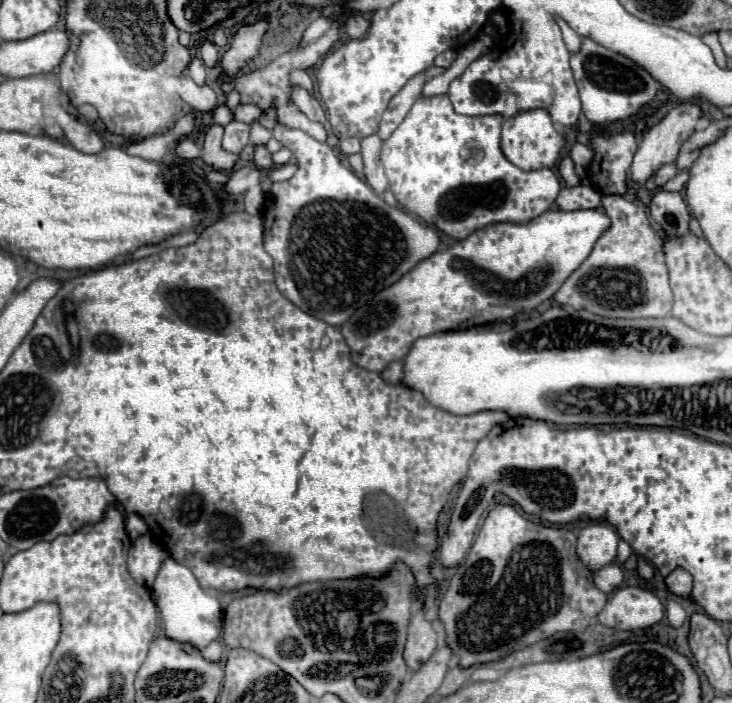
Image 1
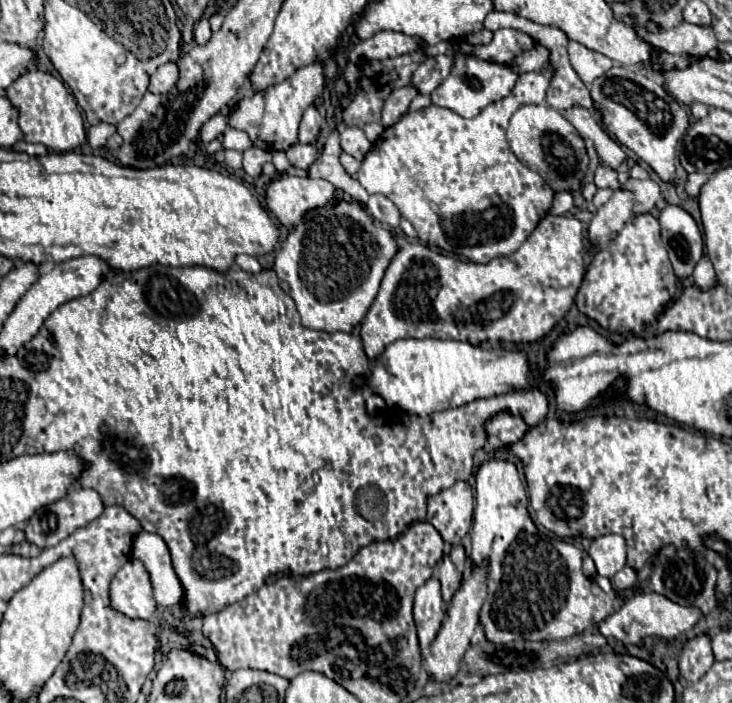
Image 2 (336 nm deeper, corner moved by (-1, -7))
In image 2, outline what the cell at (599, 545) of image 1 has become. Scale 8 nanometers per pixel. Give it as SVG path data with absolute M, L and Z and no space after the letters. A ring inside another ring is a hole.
M603 535L592 540L589 557L593 559L598 575L611 579L627 563L625 539L621 535Z

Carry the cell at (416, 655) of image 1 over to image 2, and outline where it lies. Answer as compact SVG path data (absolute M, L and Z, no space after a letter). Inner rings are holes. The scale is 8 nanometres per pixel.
M429 579L427 583L423 583L423 587L417 589L413 615L419 629L419 641L423 641L423 645L427 647L435 639L445 617L445 601L441 597L441 585L437 579Z

